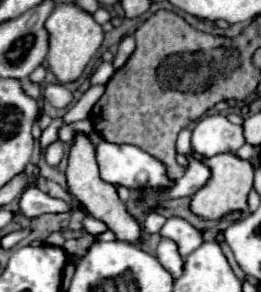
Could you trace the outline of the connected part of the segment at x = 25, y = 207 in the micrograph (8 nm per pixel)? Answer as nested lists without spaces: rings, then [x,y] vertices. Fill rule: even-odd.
[[[35,165],[33,175],[31,175],[31,183],[29,183],[29,187],[25,189],[25,193],[23,193],[21,199],[19,199],[19,211],[21,211],[27,219],[39,217],[39,215],[43,215],[43,213],[63,213],[63,211],[69,211],[69,209],[71,209],[71,205],[67,205],[65,201],[53,199],[53,197],[49,197],[47,193],[43,193],[43,191],[37,187],[37,179],[39,179],[39,167]]]

